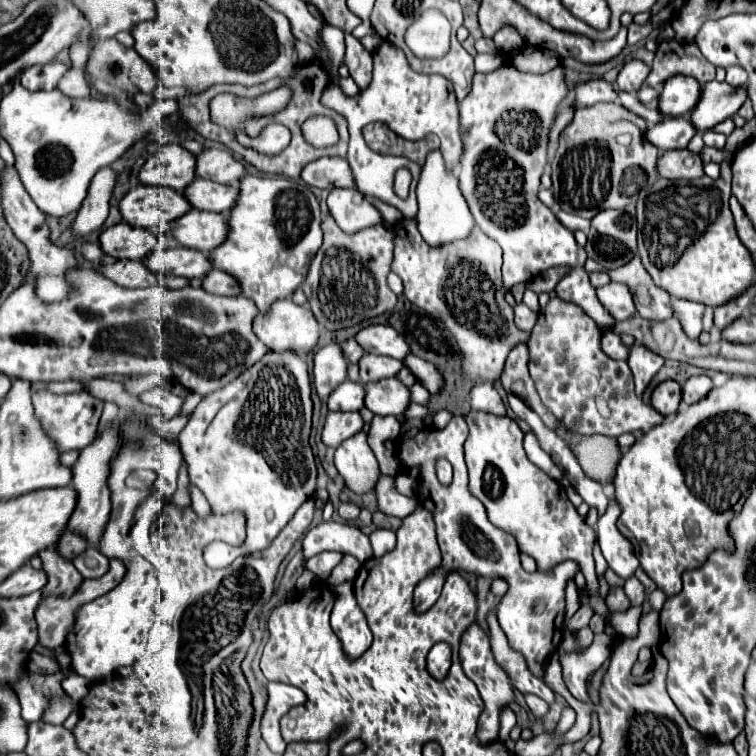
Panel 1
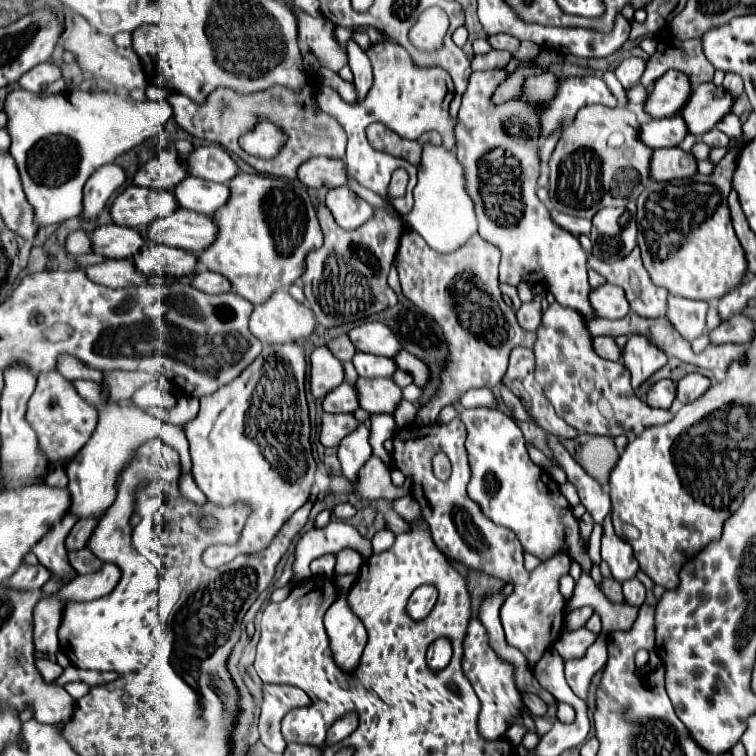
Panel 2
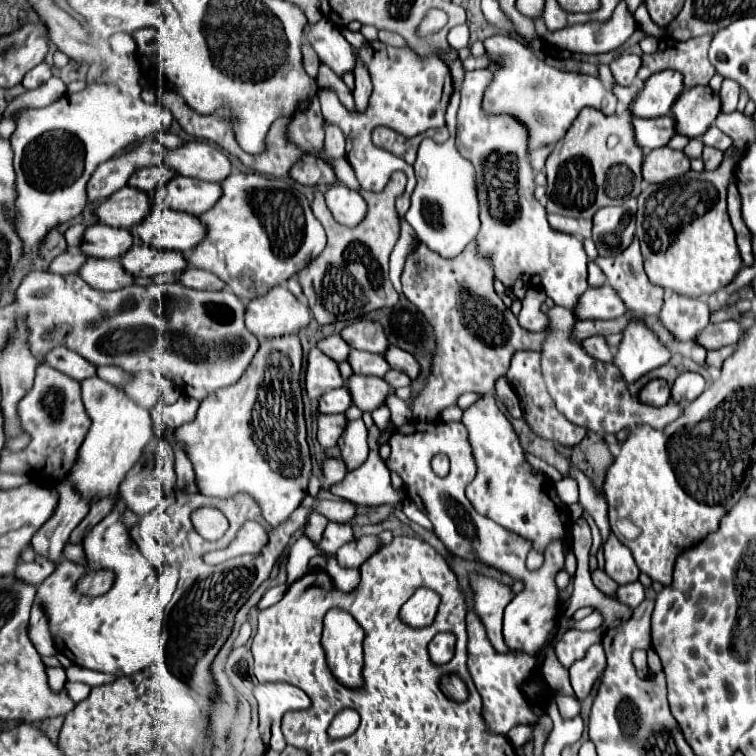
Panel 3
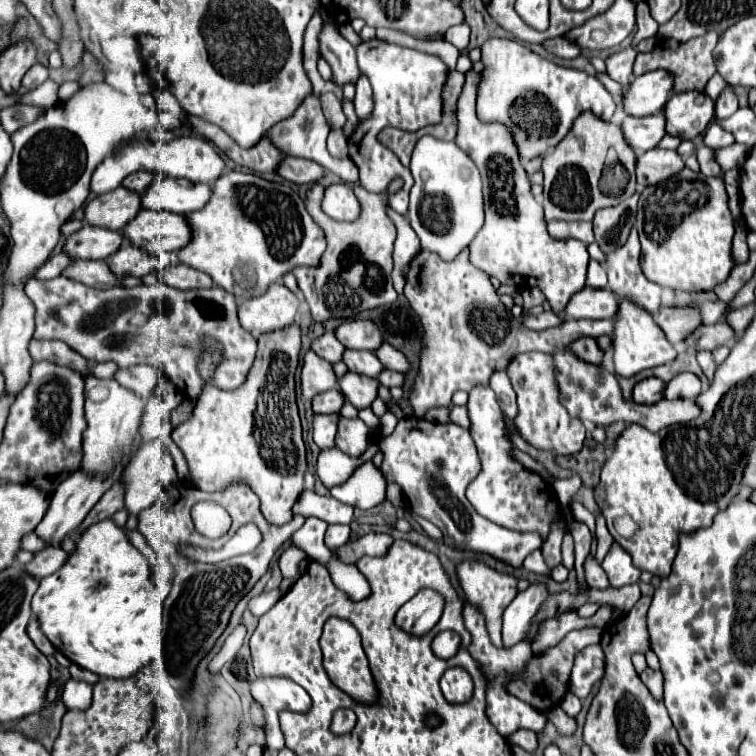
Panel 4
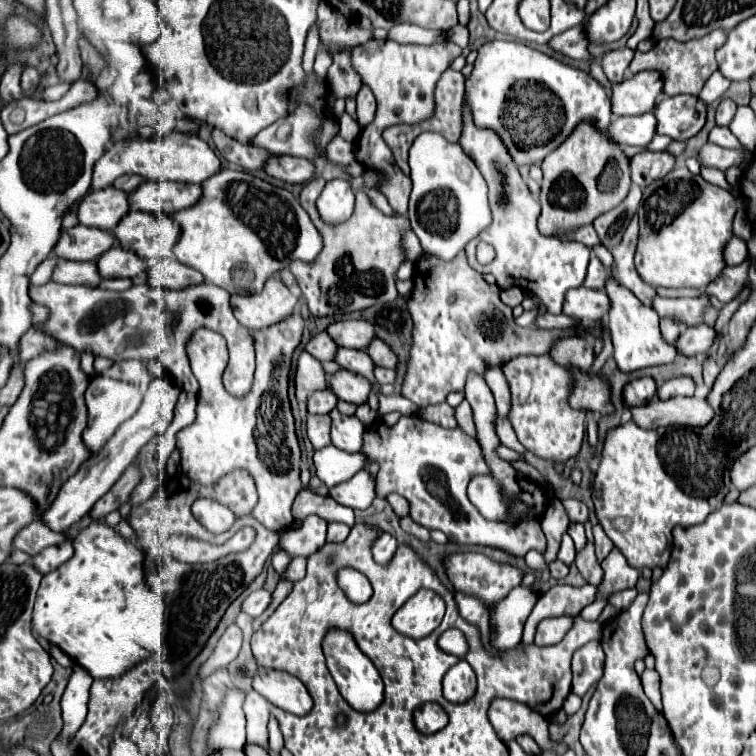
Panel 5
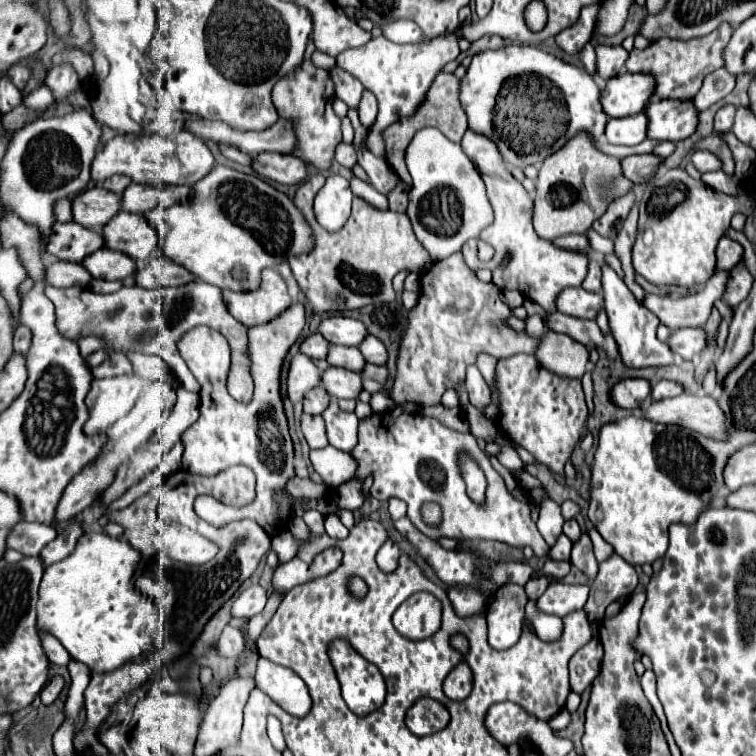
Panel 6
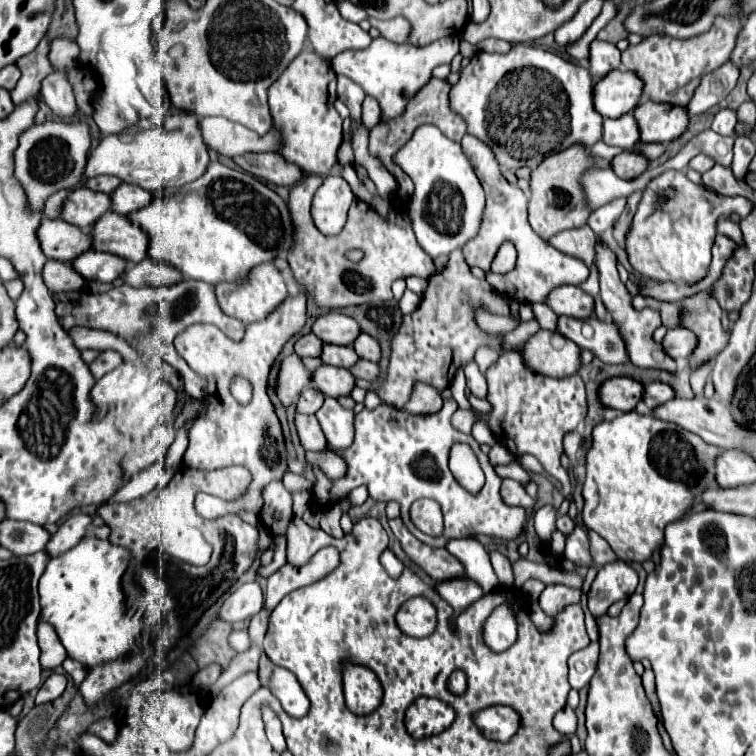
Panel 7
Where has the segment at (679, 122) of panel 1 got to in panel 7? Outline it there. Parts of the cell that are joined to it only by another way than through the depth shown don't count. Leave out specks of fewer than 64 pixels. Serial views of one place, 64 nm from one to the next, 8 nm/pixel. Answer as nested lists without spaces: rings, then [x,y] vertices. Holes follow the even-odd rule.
[[[624,114],[616,120],[604,120],[604,142],[610,146],[620,146],[632,150],[634,144],[640,142],[640,128],[632,114]]]

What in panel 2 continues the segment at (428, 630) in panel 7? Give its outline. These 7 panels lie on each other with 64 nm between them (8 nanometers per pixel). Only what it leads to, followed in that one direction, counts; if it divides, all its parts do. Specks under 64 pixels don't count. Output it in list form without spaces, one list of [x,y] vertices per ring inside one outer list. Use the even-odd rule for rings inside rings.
[[[420,586],[414,590],[414,594],[410,596],[410,602],[408,602],[408,614],[410,618],[414,620],[422,620],[428,616],[428,612],[432,610],[432,606],[436,604],[436,598],[438,598],[438,592],[436,592],[436,586]]]

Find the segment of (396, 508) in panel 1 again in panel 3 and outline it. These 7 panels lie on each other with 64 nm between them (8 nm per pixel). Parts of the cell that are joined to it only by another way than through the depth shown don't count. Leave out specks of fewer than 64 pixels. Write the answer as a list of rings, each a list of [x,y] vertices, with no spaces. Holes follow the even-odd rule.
[[[404,500],[402,502],[402,512],[412,520],[412,522],[416,522],[416,524],[420,524],[422,528],[426,528],[426,530],[432,530],[432,524],[430,524],[430,520],[416,508],[416,504],[412,502],[412,500]]]

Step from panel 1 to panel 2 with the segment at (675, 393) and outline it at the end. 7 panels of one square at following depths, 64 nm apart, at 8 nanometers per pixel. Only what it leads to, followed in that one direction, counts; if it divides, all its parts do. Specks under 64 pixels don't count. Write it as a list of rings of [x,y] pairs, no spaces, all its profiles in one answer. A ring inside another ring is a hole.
[[[660,380],[656,382],[650,392],[648,392],[648,398],[646,402],[652,406],[652,408],[662,408],[662,410],[670,410],[672,404],[676,400],[676,384],[672,380]]]

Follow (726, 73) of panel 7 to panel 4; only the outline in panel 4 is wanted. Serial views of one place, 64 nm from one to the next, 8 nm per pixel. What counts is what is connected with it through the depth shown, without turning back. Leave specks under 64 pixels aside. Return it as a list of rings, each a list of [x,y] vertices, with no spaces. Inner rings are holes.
[[[714,74],[714,76],[708,80],[708,84],[706,84],[704,92],[706,92],[712,100],[716,100],[716,98],[718,98],[718,94],[724,90],[724,86],[726,86],[724,78],[722,78],[720,74]]]

